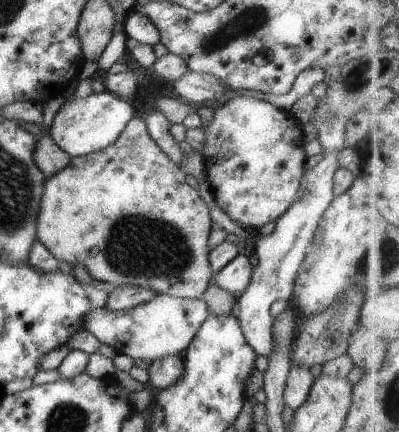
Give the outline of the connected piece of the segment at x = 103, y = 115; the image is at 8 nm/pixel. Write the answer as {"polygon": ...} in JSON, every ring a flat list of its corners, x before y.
{"polygon":[[106,90,102,93,90,93,82,99,64,103,53,116,49,135,53,143,70,158,84,156,100,151,114,143,134,109,125,99,119,98]]}

